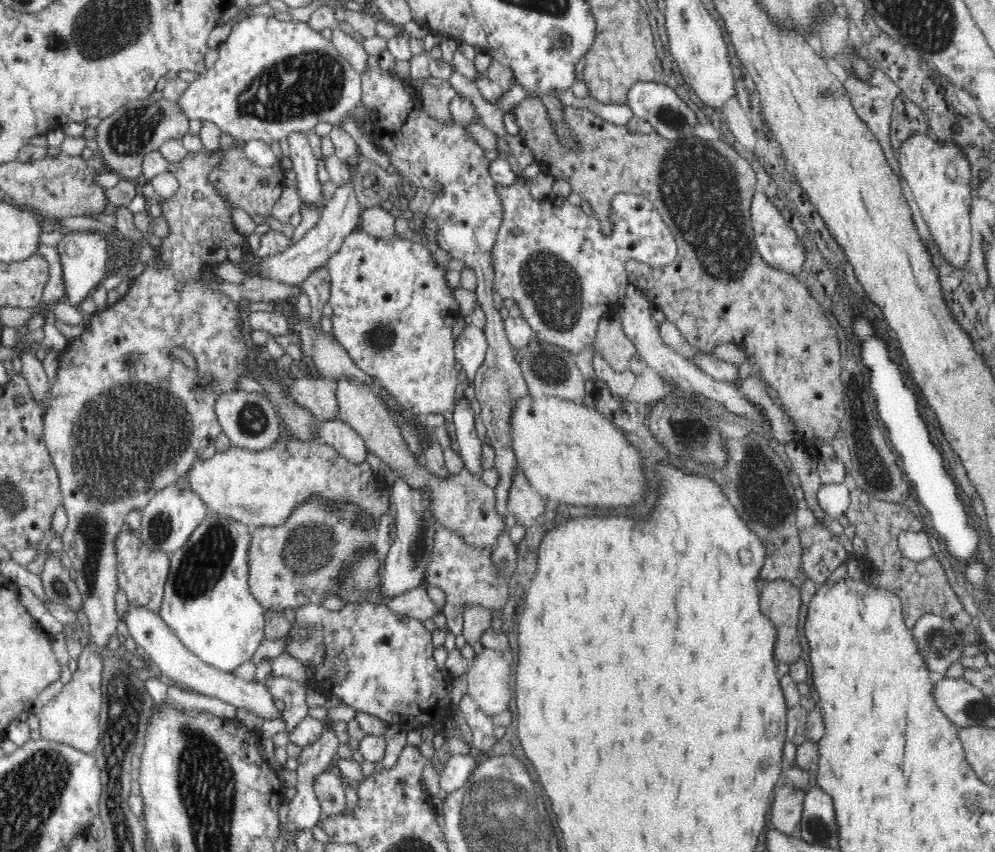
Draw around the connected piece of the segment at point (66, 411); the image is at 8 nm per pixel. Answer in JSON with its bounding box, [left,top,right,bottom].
[39,150,250,754]

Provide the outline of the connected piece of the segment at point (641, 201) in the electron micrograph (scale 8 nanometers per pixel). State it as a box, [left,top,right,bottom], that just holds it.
[492,175,678,354]

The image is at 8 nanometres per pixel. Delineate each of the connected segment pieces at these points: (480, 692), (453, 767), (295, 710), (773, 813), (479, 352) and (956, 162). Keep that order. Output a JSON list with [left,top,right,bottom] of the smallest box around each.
[[466,647,510,717],[439,756,478,794],[262,674,309,736],[769,785,805,836],[454,324,488,381],[899,131,972,265]]

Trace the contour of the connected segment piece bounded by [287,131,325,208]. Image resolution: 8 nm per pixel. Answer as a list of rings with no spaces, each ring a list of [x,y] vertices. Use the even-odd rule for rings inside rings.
[[[292,131],[288,136],[289,158],[297,178],[297,193],[307,206],[322,208],[324,200],[320,181],[317,179],[318,158],[313,153],[305,132]]]

